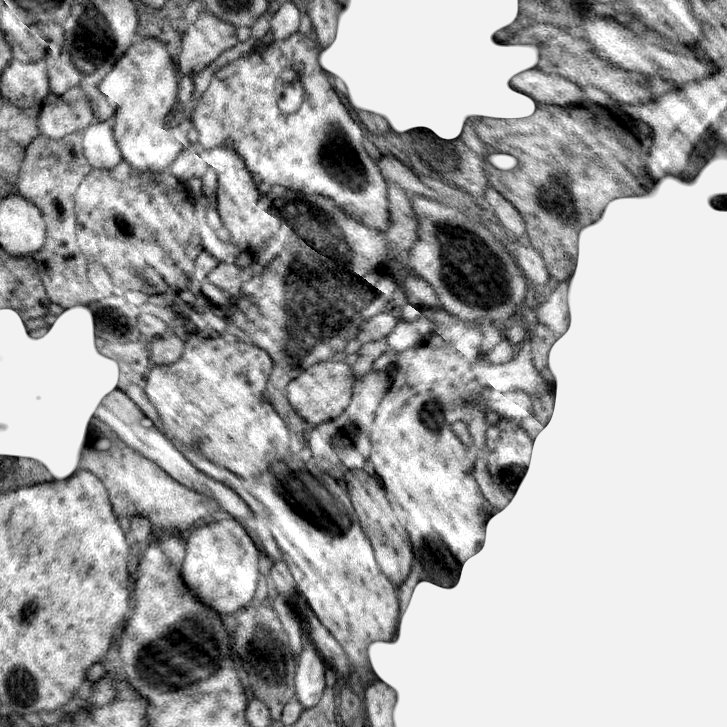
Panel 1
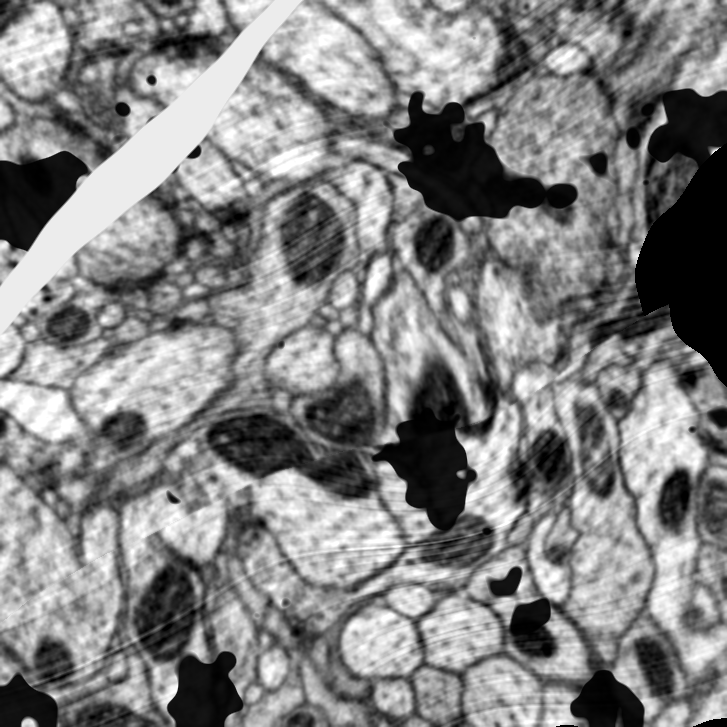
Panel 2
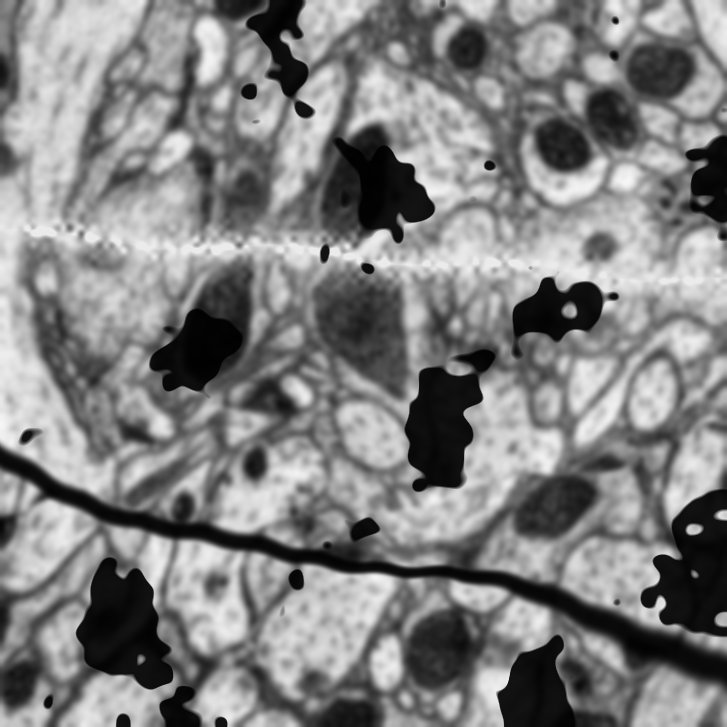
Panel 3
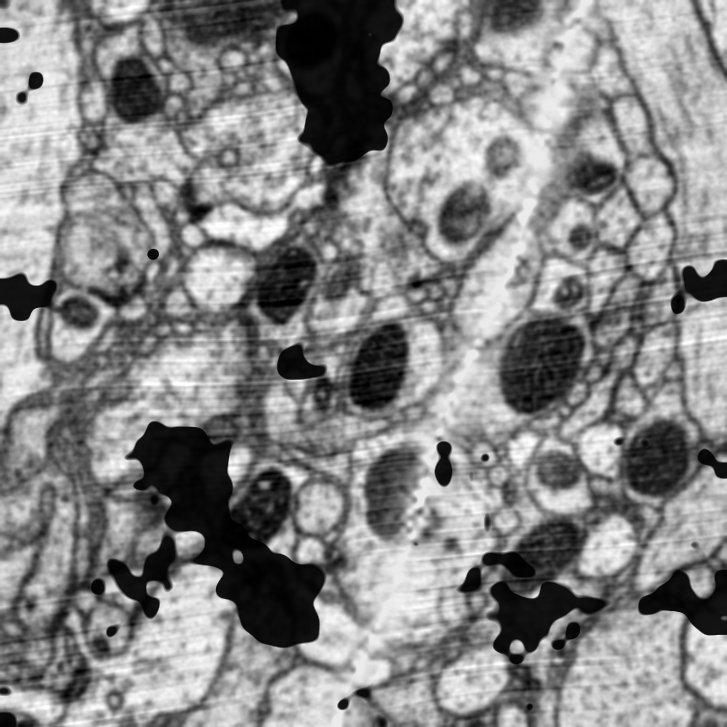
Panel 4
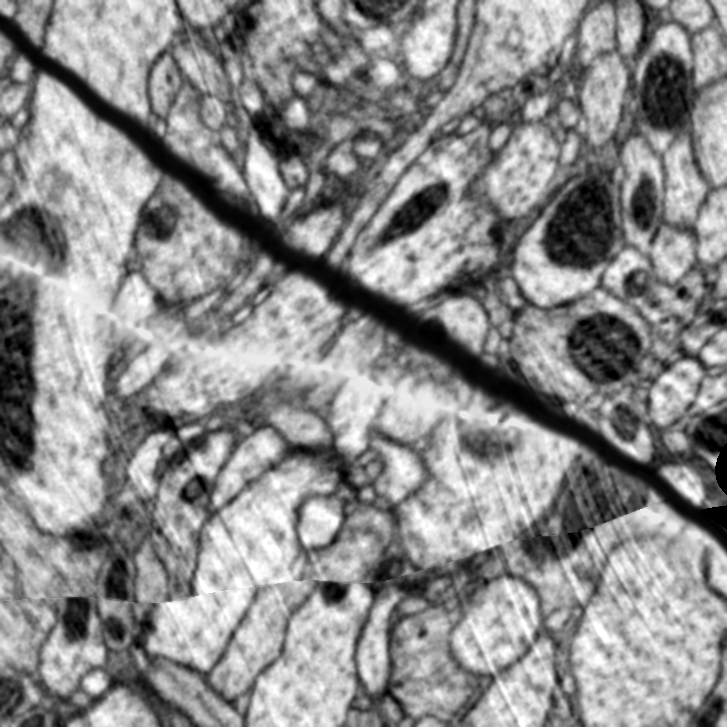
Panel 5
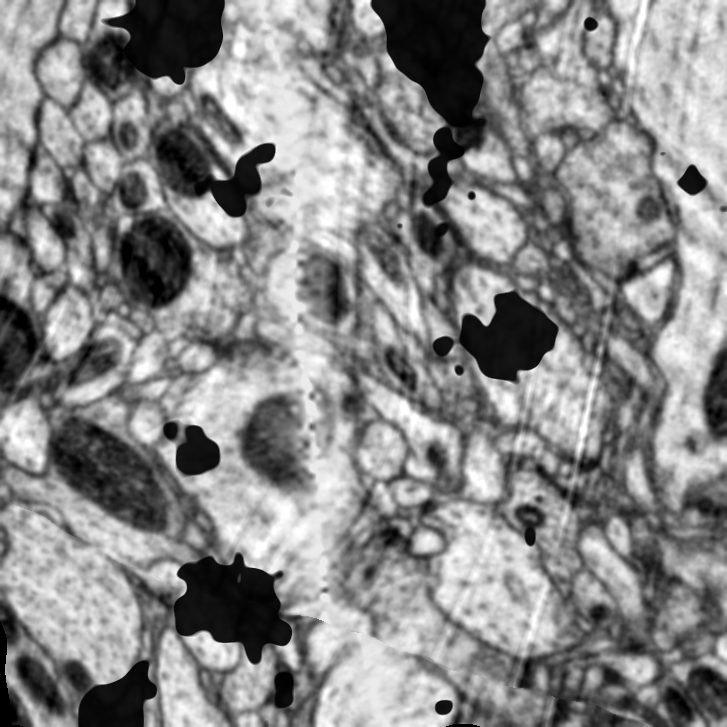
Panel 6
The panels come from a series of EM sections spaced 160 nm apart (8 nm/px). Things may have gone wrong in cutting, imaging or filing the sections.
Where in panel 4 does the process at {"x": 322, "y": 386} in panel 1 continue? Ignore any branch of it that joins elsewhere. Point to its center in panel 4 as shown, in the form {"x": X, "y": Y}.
{"x": 319, "y": 508}

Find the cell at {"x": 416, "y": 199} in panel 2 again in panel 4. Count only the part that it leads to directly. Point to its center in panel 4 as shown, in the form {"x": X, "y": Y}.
{"x": 281, "y": 415}

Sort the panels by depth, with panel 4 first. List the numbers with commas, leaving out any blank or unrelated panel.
4, 6, 5, 3, 1, 2

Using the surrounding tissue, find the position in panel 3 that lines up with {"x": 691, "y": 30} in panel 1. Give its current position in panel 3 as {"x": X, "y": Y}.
{"x": 35, "y": 114}

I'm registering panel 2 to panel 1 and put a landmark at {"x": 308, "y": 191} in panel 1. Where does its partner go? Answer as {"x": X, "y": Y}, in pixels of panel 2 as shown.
{"x": 303, "y": 189}

